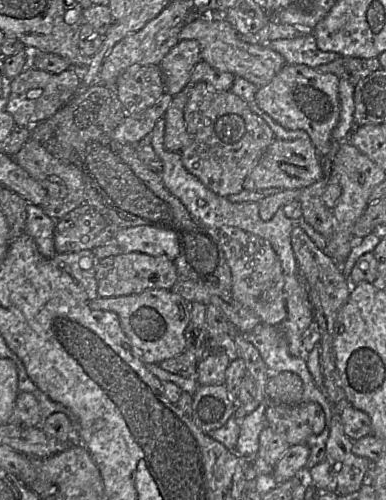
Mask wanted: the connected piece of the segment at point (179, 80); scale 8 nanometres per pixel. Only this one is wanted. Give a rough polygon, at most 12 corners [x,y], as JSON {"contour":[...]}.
{"contour":[[196,40],[179,41],[159,64],[165,93],[177,95],[201,61]]}

